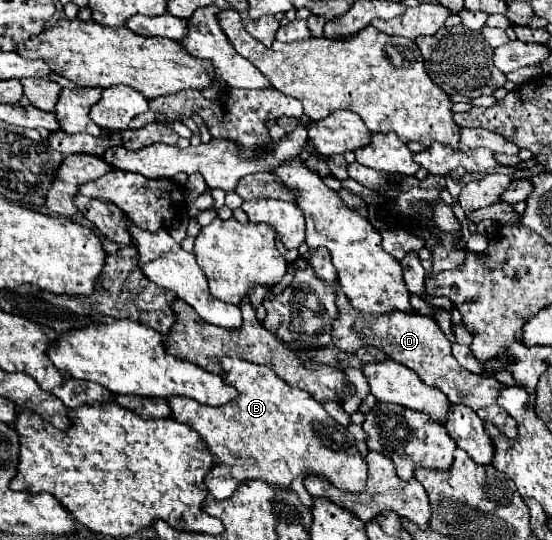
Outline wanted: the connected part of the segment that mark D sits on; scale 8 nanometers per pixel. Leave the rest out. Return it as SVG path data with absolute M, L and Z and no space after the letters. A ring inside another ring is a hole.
M325 248L309 250L309 264L319 280L333 286L335 290L335 304L337 304L337 318L333 322L333 344L345 352L357 352L361 346L373 344L379 350L383 350L389 358L397 360L399 364L415 370L419 378L425 384L431 384L439 388L453 404L463 404L473 408L481 420L493 422L505 436L515 436L517 424L515 420L497 404L497 394L501 390L501 384L491 376L473 374L457 364L457 360L451 354L451 342L447 342L445 334L437 326L437 322L423 314L407 314L407 312L391 312L389 316L365 316L365 312L357 312L349 304L349 298L341 292L337 282L337 272L329 260L329 252Z

